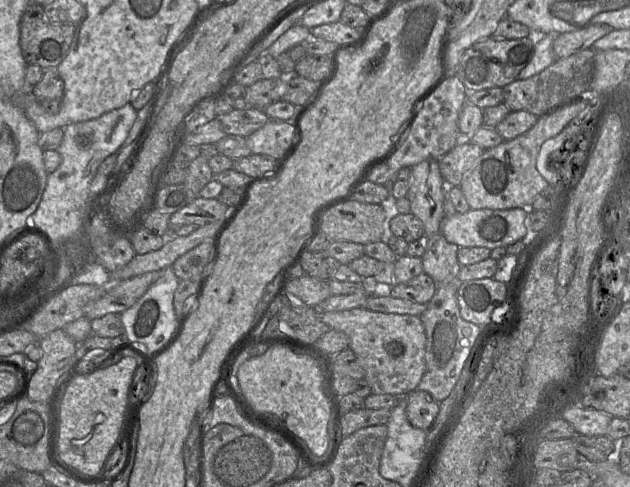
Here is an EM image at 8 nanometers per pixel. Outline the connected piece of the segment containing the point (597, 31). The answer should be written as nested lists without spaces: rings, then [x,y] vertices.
[[[593,24],[588,27],[559,34],[553,42],[556,59],[563,59],[592,47],[593,43],[614,30],[607,24]]]

